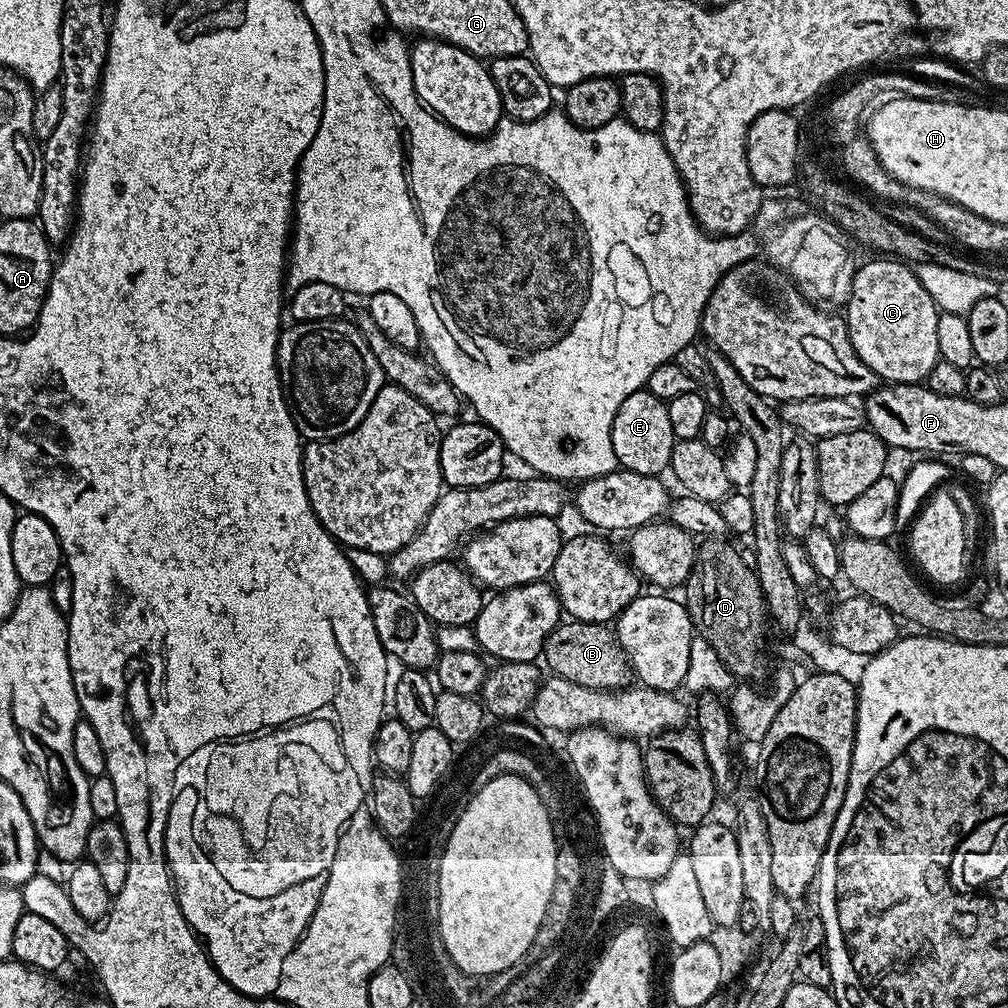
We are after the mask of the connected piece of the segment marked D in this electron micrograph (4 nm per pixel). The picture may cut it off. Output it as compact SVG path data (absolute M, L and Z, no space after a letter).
M704 538L696 549L692 573L683 585L683 599L695 635L701 636L717 651L718 658L740 682L758 682L769 675L764 635L770 629L767 602L751 563L724 538Z

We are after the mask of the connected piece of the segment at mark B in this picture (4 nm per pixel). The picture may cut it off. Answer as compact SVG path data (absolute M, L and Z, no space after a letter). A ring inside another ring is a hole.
M574 619L561 622L544 643L542 660L546 668L548 663L547 671L551 675L584 687L621 690L628 688L634 680L632 663L608 624L583 624L581 620Z

